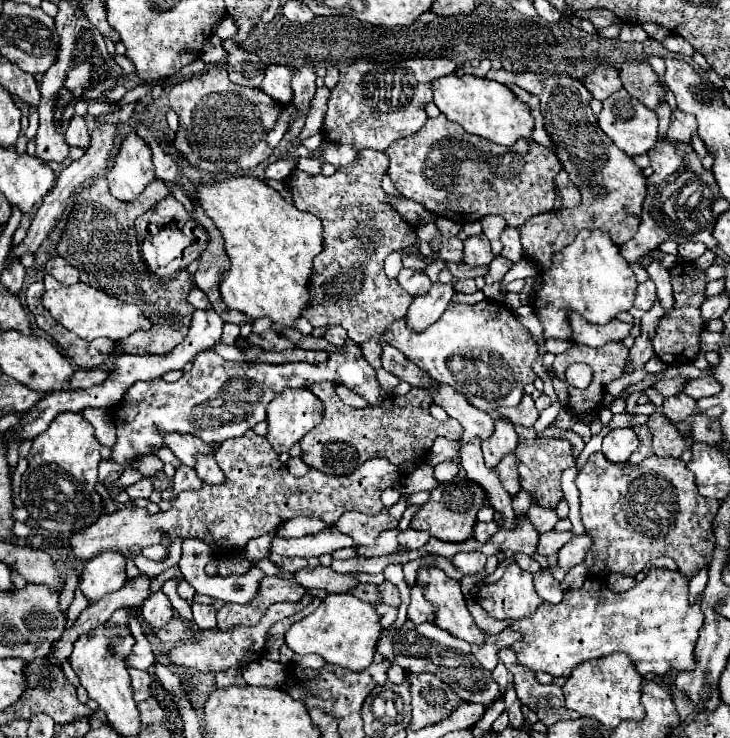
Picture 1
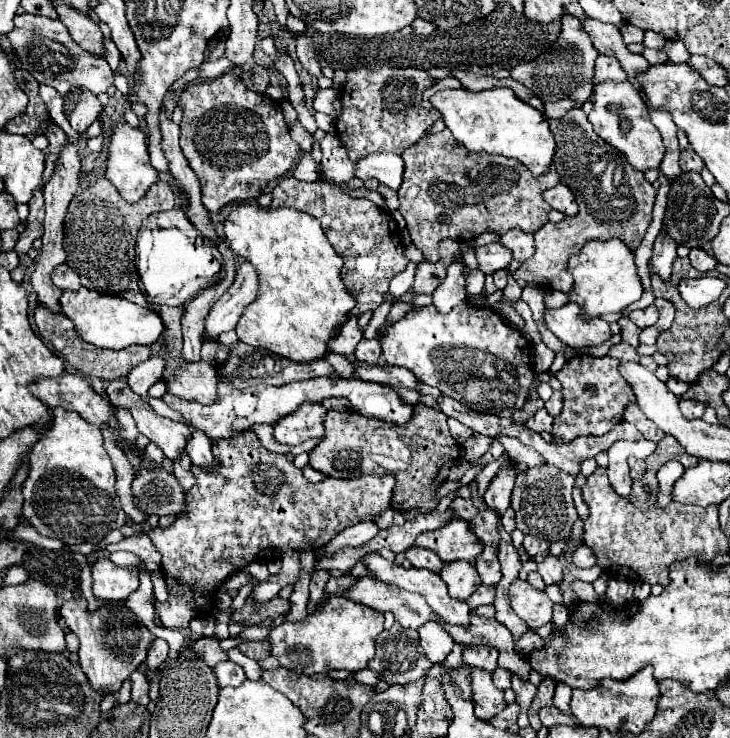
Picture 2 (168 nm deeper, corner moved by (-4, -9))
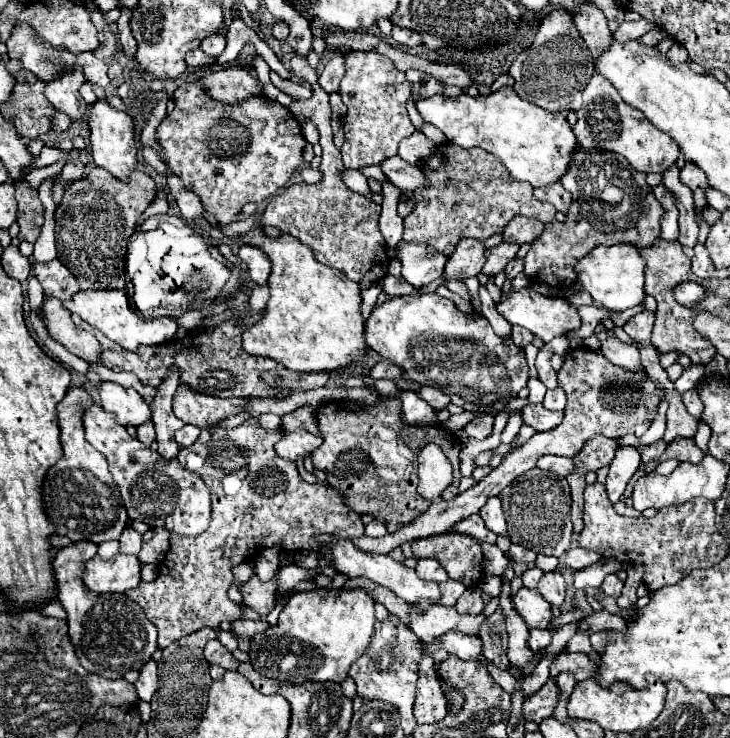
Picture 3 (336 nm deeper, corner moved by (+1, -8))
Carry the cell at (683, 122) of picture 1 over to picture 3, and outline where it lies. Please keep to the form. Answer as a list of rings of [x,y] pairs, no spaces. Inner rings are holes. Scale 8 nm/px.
[[[686,161],[686,165],[684,165],[682,171],[680,171],[680,179],[682,179],[684,185],[688,185],[688,187],[692,189],[692,193],[694,193],[694,201],[696,201],[696,207],[698,207],[698,209],[704,207],[704,205],[706,205],[704,189],[706,189],[706,185],[708,185],[706,175],[704,175],[694,163]]]

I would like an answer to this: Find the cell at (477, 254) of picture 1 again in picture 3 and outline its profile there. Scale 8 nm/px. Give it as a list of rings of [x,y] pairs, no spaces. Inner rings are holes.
[[[500,243],[492,249],[486,251],[486,263],[482,267],[484,275],[498,275],[504,271],[504,267],[508,265],[508,261],[514,259],[514,255],[518,253],[518,245],[514,243]]]

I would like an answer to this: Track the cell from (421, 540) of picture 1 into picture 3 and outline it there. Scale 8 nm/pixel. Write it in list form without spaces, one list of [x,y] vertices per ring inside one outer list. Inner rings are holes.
[[[420,559],[418,565],[416,565],[416,573],[422,579],[430,579],[430,581],[436,581],[436,583],[442,583],[442,581],[448,579],[446,571],[434,559]]]

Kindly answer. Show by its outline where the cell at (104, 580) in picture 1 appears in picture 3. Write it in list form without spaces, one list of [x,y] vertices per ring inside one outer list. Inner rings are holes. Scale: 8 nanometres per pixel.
[[[96,555],[86,563],[84,585],[92,593],[124,593],[138,587],[140,563],[134,555],[116,555],[112,561]]]

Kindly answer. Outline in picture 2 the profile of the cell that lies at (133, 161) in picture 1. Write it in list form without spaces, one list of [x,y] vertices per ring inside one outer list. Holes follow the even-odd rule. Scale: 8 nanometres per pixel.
[[[119,122],[113,126],[105,176],[115,184],[115,188],[127,202],[137,202],[147,192],[147,188],[159,180],[157,170],[149,164],[147,142],[141,128],[131,128],[127,122]]]

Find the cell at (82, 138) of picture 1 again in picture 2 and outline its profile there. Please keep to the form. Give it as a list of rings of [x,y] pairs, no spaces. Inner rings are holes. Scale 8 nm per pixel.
[[[81,90],[79,102],[71,110],[67,110],[65,114],[69,114],[71,128],[75,128],[79,132],[85,132],[99,118],[101,110],[103,110],[103,106],[97,100],[97,96],[91,94],[89,90]]]

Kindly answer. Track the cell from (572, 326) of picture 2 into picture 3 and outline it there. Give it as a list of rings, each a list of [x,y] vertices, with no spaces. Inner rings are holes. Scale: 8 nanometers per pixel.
[[[510,291],[508,295],[502,295],[502,301],[496,305],[498,313],[502,317],[506,317],[512,325],[520,325],[528,331],[532,331],[534,335],[538,335],[542,341],[550,341],[554,337],[560,337],[560,335],[566,335],[568,331],[576,331],[580,329],[582,325],[582,319],[578,315],[578,309],[566,301],[566,299],[560,299],[560,297],[548,297],[548,295],[540,295],[536,291]]]

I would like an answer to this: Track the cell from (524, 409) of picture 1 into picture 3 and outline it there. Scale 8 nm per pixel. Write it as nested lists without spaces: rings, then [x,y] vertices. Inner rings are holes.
[[[526,405],[522,409],[522,421],[530,427],[534,427],[536,431],[550,431],[554,427],[560,425],[564,413],[560,411],[548,411],[544,409],[544,405]]]

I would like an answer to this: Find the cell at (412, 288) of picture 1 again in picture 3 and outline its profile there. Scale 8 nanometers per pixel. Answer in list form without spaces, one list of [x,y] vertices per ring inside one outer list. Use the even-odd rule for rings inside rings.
[[[400,241],[398,259],[402,261],[402,277],[416,289],[436,281],[442,275],[446,257],[428,245],[414,245]]]

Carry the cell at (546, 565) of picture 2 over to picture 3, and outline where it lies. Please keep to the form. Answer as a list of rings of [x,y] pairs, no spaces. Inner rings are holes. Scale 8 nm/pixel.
[[[558,571],[544,573],[542,579],[538,581],[538,591],[548,603],[562,605],[564,597],[566,597],[566,581]]]

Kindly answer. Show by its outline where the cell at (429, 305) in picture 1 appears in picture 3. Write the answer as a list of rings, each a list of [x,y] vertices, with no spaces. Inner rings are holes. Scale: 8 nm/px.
[[[462,239],[444,267],[444,283],[478,275],[484,265],[484,245],[478,239]]]

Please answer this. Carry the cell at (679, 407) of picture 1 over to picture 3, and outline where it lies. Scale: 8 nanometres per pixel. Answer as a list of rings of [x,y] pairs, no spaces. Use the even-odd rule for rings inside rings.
[[[686,391],[686,393],[682,395],[682,401],[684,401],[688,413],[690,413],[692,417],[700,419],[704,405],[702,405],[702,401],[700,401],[700,397],[698,397],[698,391]]]

